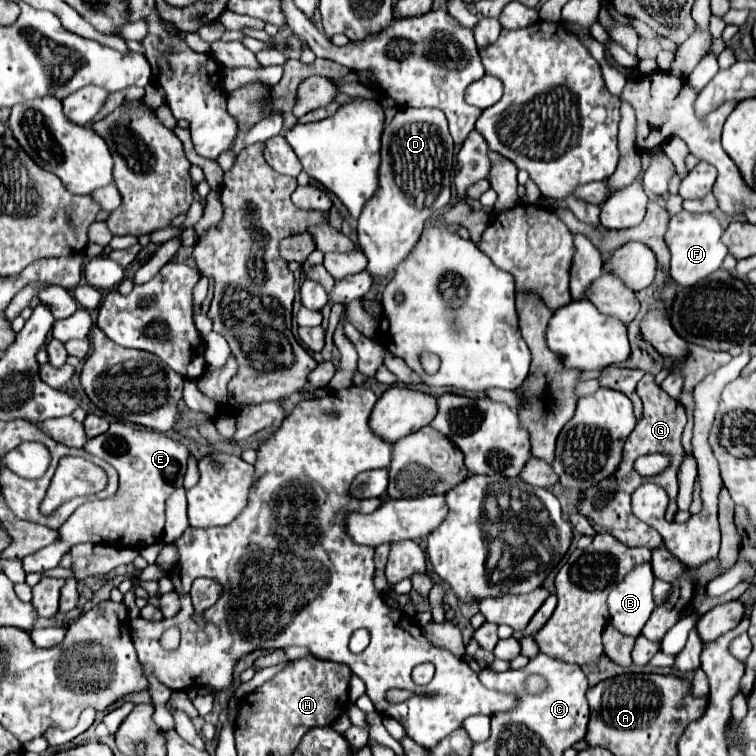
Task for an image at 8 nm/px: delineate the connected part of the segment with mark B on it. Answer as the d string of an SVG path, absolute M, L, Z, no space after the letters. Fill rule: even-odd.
M643 562L627 572L627 576L613 586L607 598L611 624L629 636L639 636L641 628L649 620L653 604L653 570L651 562Z

